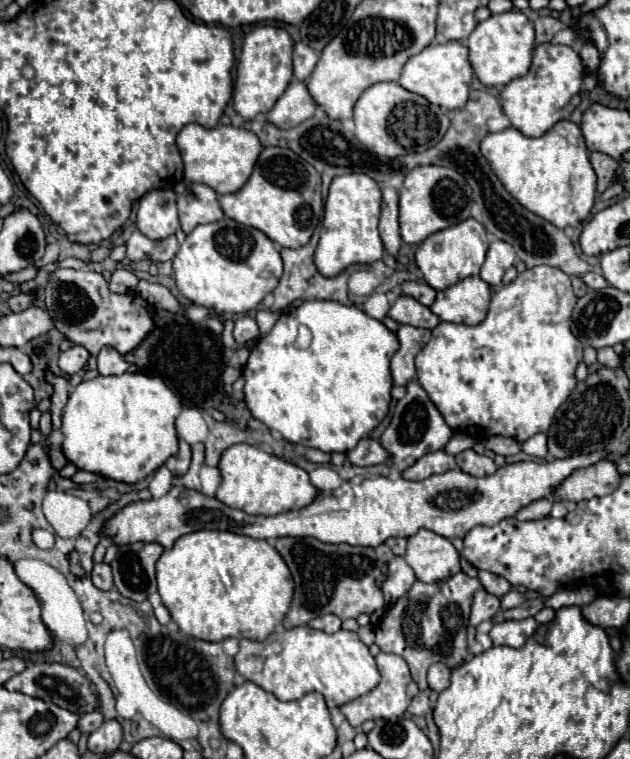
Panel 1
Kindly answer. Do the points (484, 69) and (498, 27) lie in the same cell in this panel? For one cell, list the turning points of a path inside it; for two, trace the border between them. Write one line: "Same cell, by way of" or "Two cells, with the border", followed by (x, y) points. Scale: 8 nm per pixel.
Same cell, by way of (500, 52)

